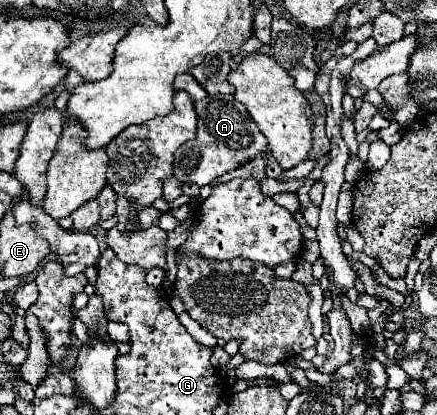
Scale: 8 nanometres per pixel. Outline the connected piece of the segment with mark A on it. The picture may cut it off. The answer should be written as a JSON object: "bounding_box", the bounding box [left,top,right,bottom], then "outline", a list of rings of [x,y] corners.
{"bounding_box":[173,95,267,185],"outline":[[[233,95],[205,97],[195,103],[197,111],[197,137],[183,143],[175,153],[173,175],[183,183],[209,185],[215,177],[243,165],[245,161],[255,159],[261,151],[267,149],[267,141],[257,129],[255,121],[249,117],[245,105],[241,105]]]}

